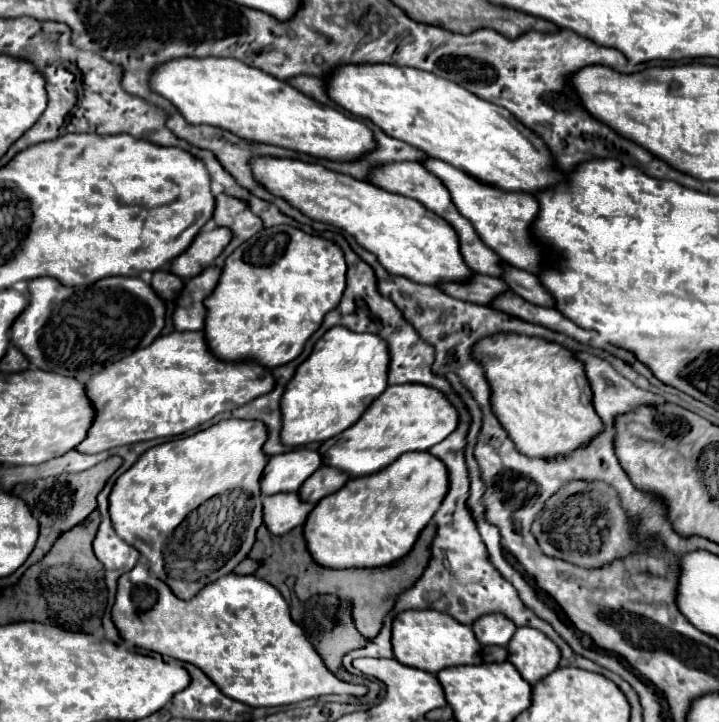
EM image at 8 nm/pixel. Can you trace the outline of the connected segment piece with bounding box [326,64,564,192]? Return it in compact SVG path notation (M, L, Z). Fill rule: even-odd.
M342 64L332 70L332 76L326 78L326 94L330 100L354 116L366 118L382 128L388 136L422 150L430 158L452 164L484 184L492 184L504 190L534 192L564 180L564 176L554 170L546 144L536 138L534 132L524 128L516 118L512 118L508 110L480 100L472 92L460 88L456 82L442 80L432 72L418 68L400 68L394 64Z

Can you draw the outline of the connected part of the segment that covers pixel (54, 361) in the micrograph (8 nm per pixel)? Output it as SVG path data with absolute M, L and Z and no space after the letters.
M110 276L90 286L60 288L54 280L32 280L28 282L30 304L22 316L12 324L12 344L28 358L34 368L44 372L56 372L72 376L78 382L86 382L92 374L100 372L108 362L120 360L140 348L152 344L160 334L166 320L164 302L152 292L148 284L132 276Z

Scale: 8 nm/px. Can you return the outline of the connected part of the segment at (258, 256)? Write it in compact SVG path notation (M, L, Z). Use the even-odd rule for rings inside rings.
M262 228L248 242L240 244L224 262L214 292L204 300L204 338L208 350L224 362L256 362L264 368L284 366L294 360L306 340L320 328L326 312L338 306L346 288L346 262L332 242L308 236L298 228Z

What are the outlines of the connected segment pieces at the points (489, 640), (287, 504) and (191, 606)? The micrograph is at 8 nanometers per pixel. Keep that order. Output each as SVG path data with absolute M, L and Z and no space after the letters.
M486 614L472 624L472 630L474 630L478 642L484 646L492 646L492 644L506 646L510 642L510 638L514 636L516 626L506 616Z
M274 494L262 500L262 506L264 506L262 520L264 520L264 526L274 536L282 536L306 522L306 516L312 510L312 504L300 504L296 496L298 494Z
M146 564L118 578L112 622L136 648L190 662L230 696L248 706L288 706L328 694L364 696L366 686L338 680L290 618L282 594L256 576L228 574L202 588L192 600L180 600Z

